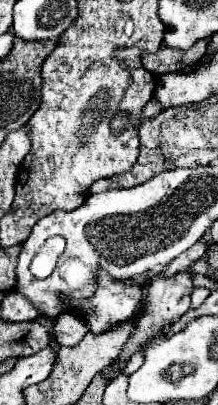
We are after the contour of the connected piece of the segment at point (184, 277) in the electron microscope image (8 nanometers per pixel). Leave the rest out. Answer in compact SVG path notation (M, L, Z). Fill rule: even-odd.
M188 271L176 273L176 275L170 277L170 279L154 277L154 281L152 281L150 287L148 287L148 295L146 295L146 299L144 299L144 307L142 307L142 313L140 313L140 319L138 319L138 323L136 323L134 333L132 333L132 335L128 337L128 341L124 343L122 353L118 355L118 359L116 359L114 363L110 363L106 369L102 369L102 377L104 377L106 381L112 381L112 379L120 377L120 375L122 375L122 367L130 361L130 357L132 357L136 351L144 353L146 343L148 343L152 337L156 337L162 329L166 329L168 325L172 325L174 321L178 321L178 317L182 317L182 315L190 309L190 291L192 291L192 289L194 289L194 285L192 285L192 277L190 277Z

